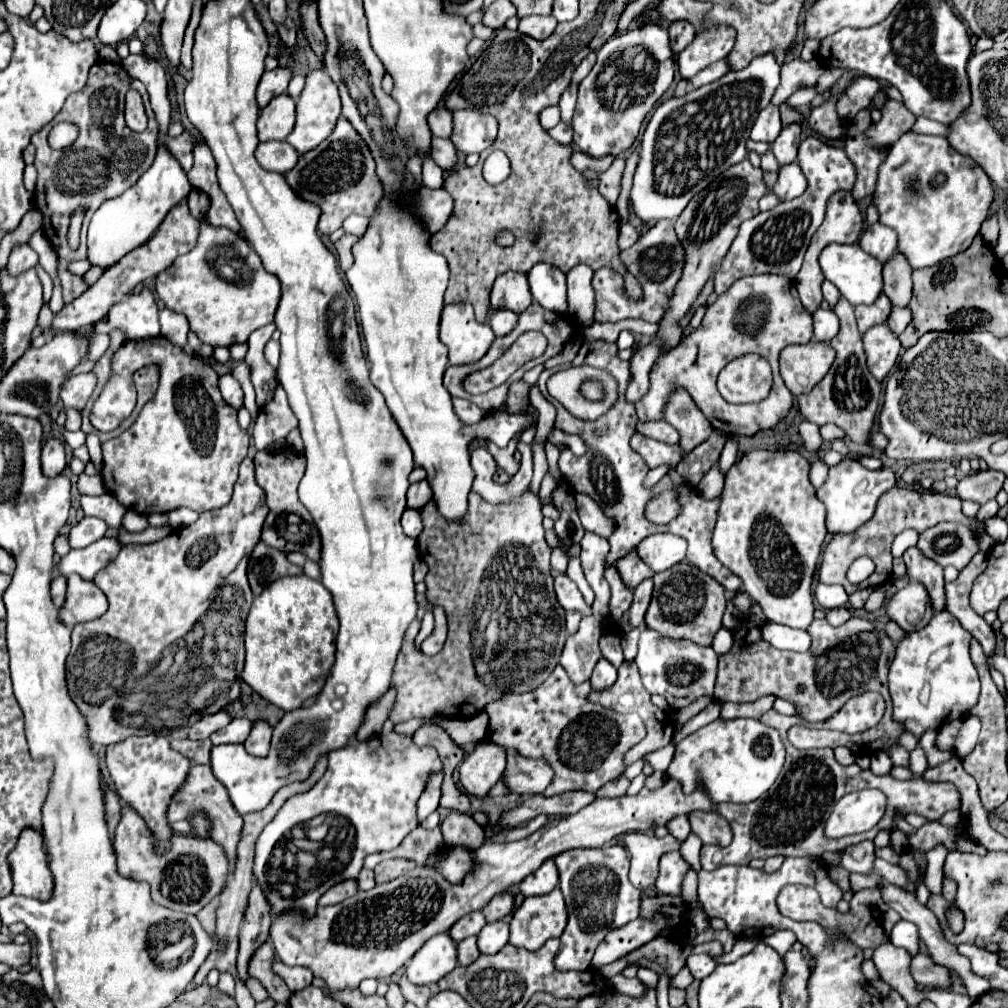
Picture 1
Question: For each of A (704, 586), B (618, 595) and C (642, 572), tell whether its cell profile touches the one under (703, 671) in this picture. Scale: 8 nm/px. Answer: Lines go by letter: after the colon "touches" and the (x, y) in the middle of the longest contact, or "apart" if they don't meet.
A: touches (676, 638)
B: apart
C: apart

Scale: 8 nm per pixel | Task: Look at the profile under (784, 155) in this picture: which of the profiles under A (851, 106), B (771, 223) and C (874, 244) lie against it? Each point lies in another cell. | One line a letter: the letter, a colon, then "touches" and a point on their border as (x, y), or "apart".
A: apart
B: touches (797, 151)
C: apart

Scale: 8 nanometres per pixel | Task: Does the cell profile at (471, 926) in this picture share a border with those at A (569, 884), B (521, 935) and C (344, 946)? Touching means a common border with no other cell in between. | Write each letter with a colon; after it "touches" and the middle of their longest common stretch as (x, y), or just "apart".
A: apart
B: apart
C: touches (462, 917)

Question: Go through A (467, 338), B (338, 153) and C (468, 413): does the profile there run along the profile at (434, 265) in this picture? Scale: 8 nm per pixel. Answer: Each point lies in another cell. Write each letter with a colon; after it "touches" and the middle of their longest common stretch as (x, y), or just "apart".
A: touches (439, 336)
B: touches (377, 207)
C: touches (460, 419)

